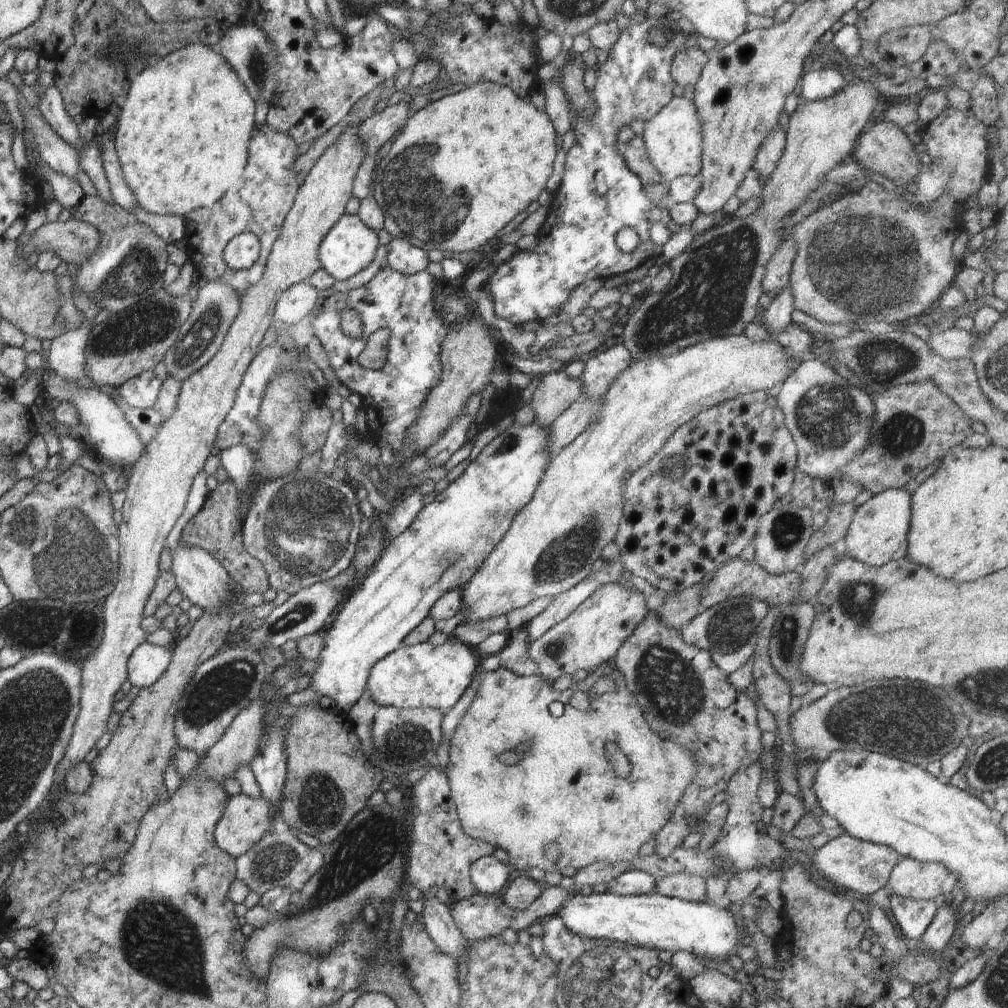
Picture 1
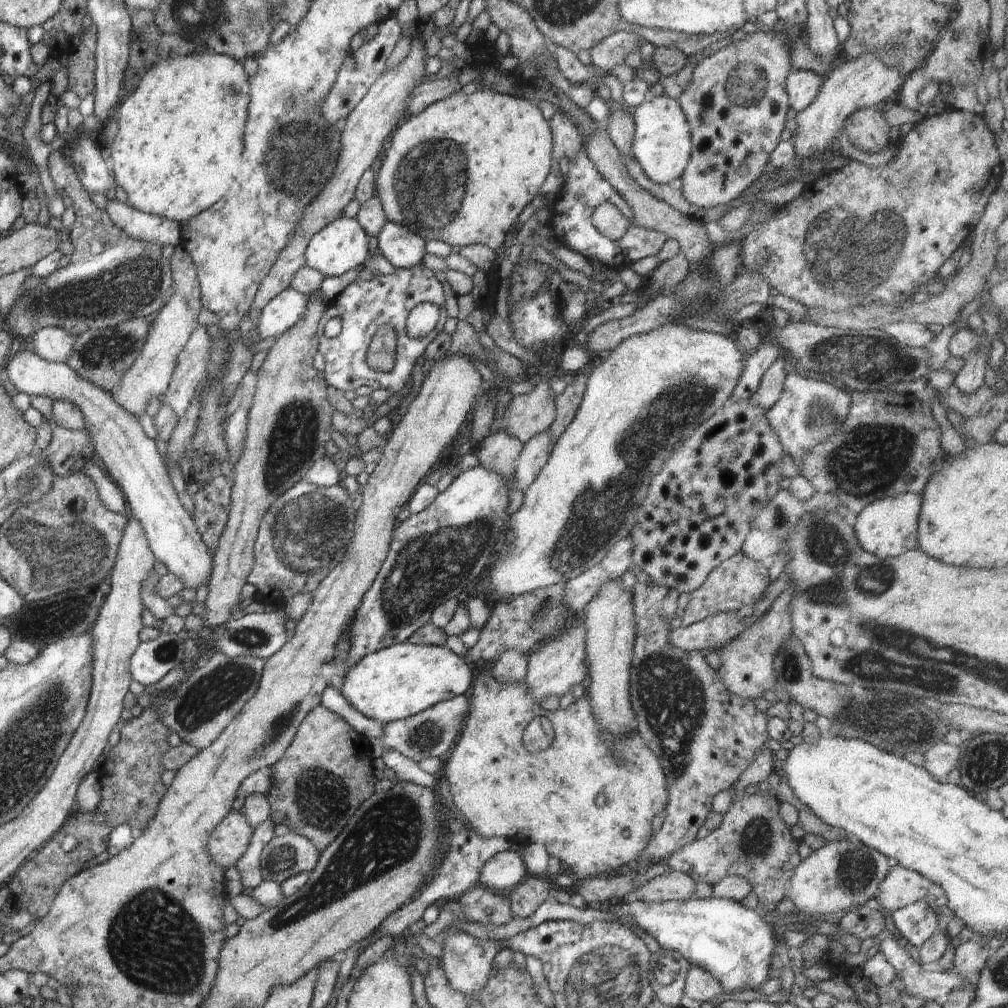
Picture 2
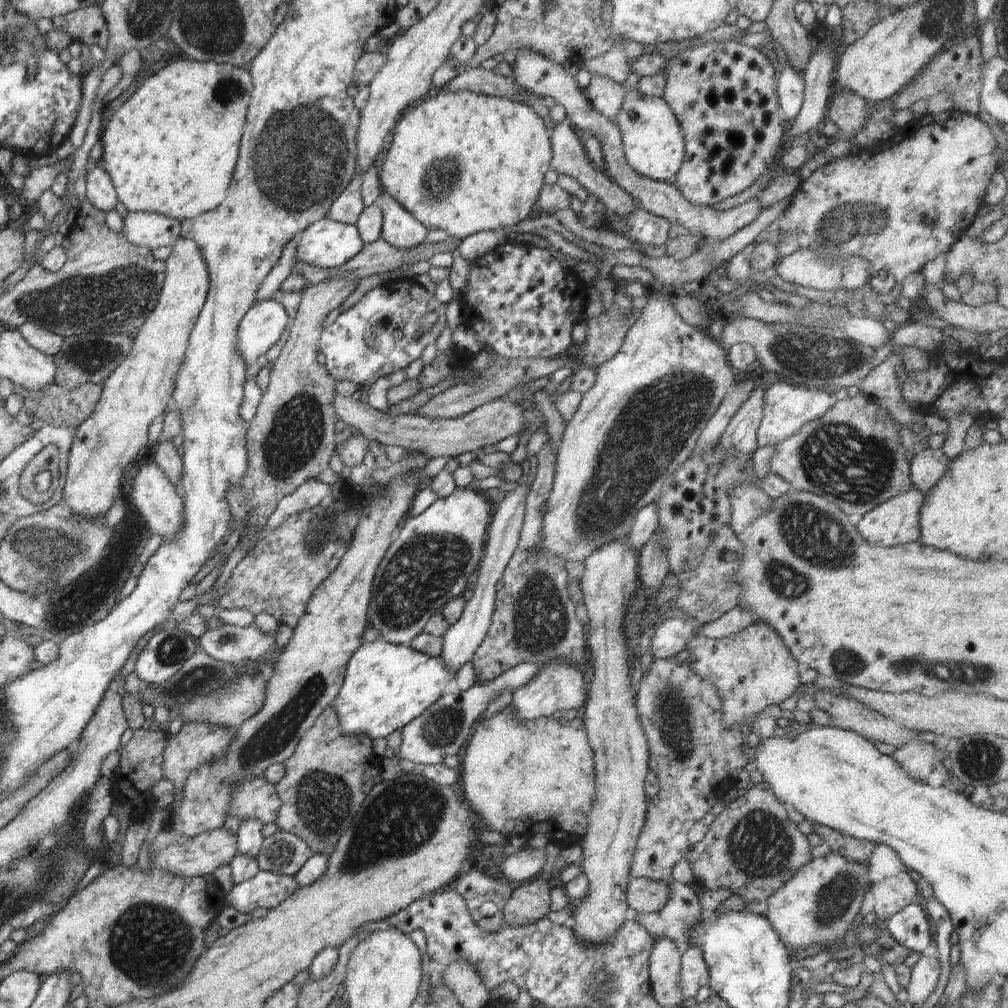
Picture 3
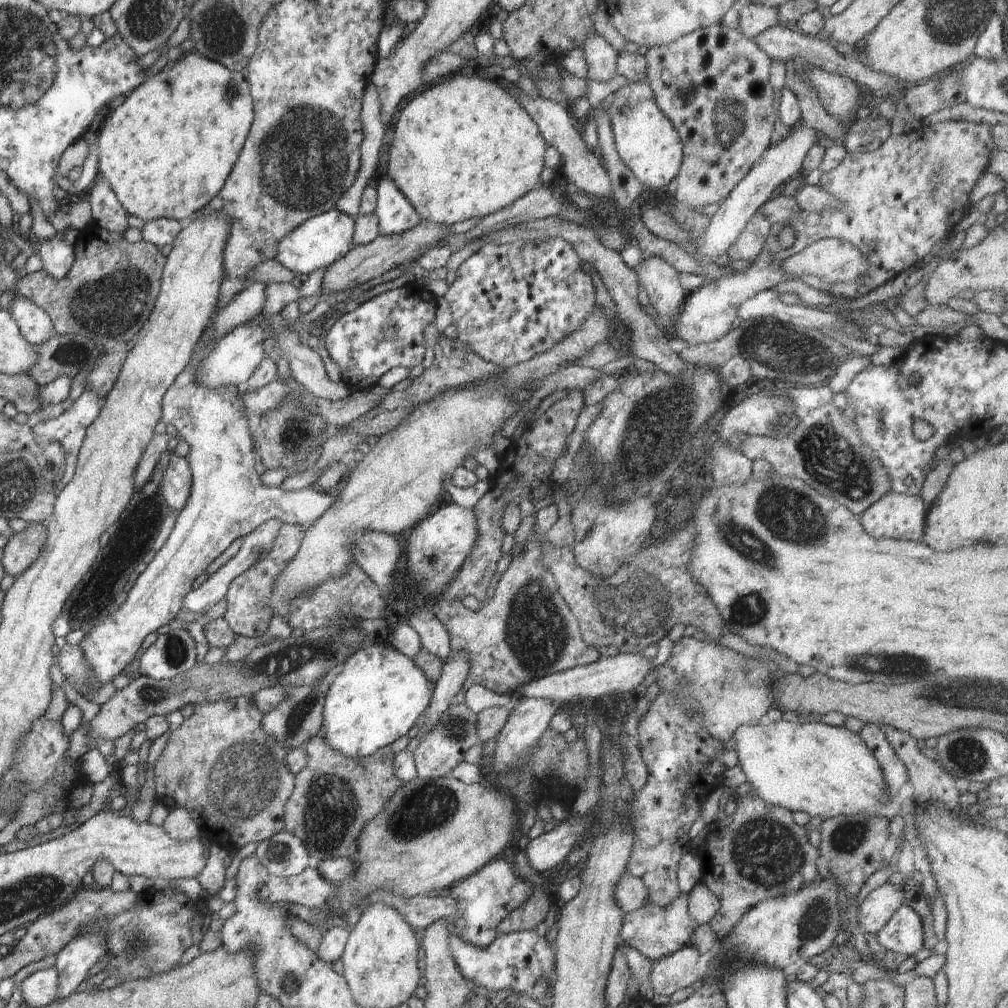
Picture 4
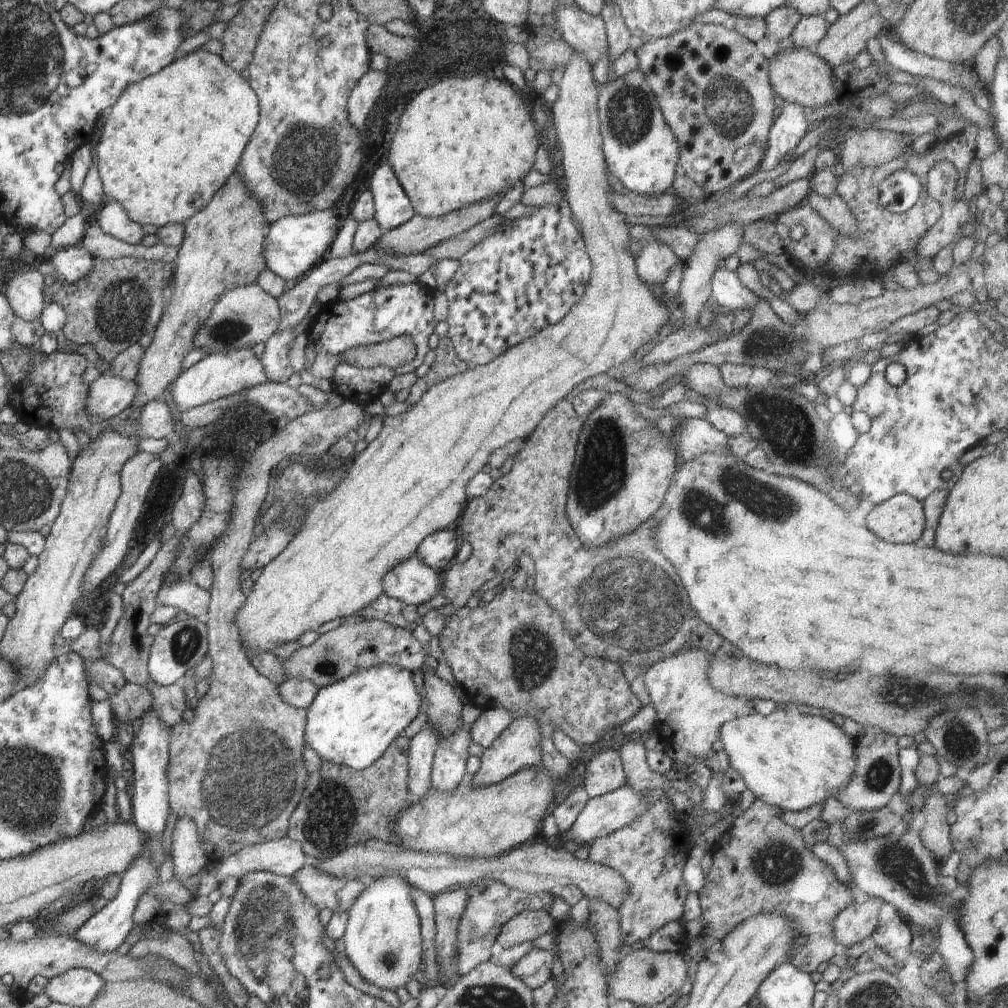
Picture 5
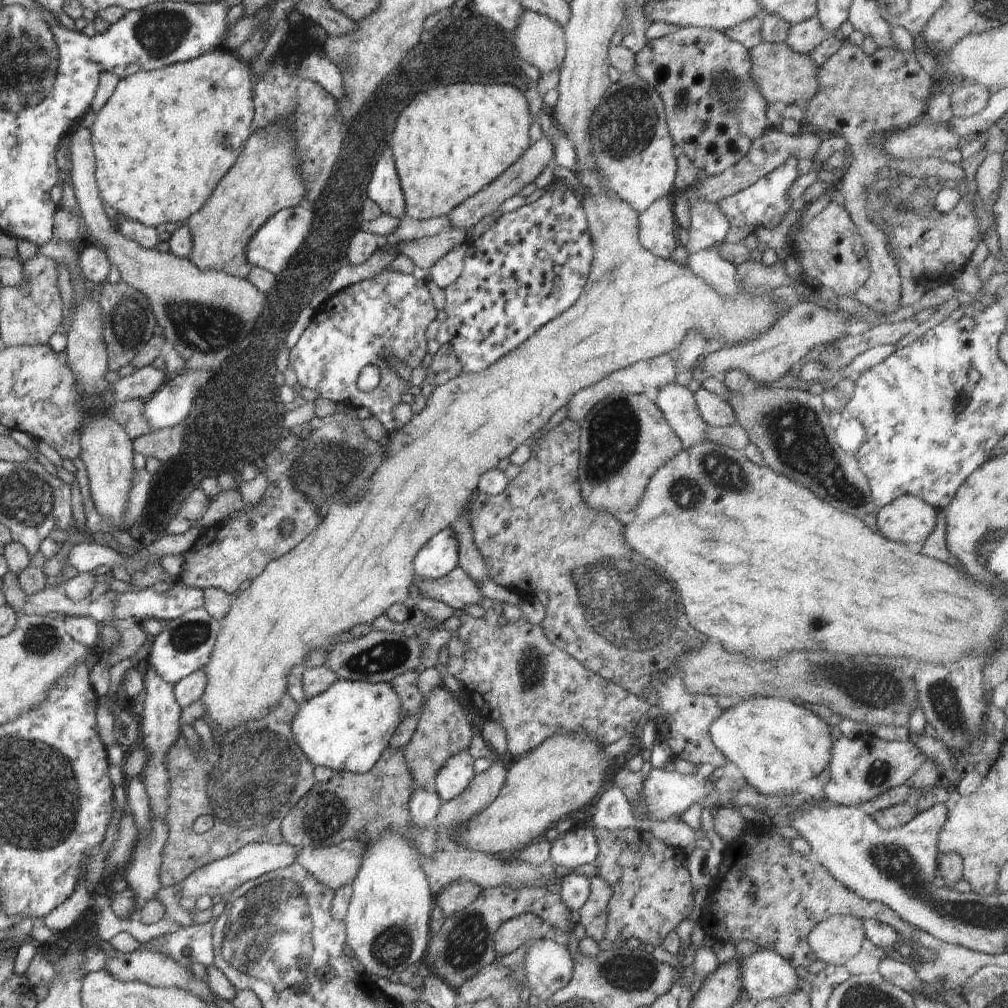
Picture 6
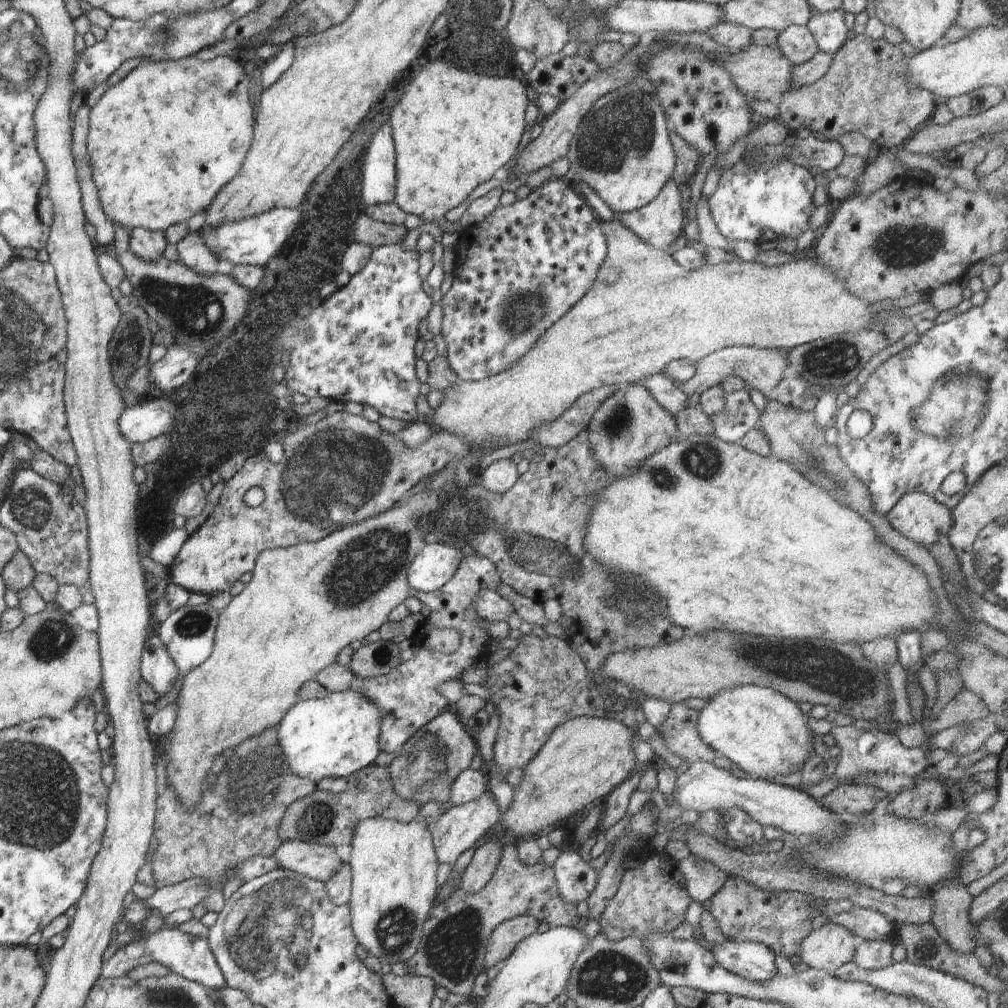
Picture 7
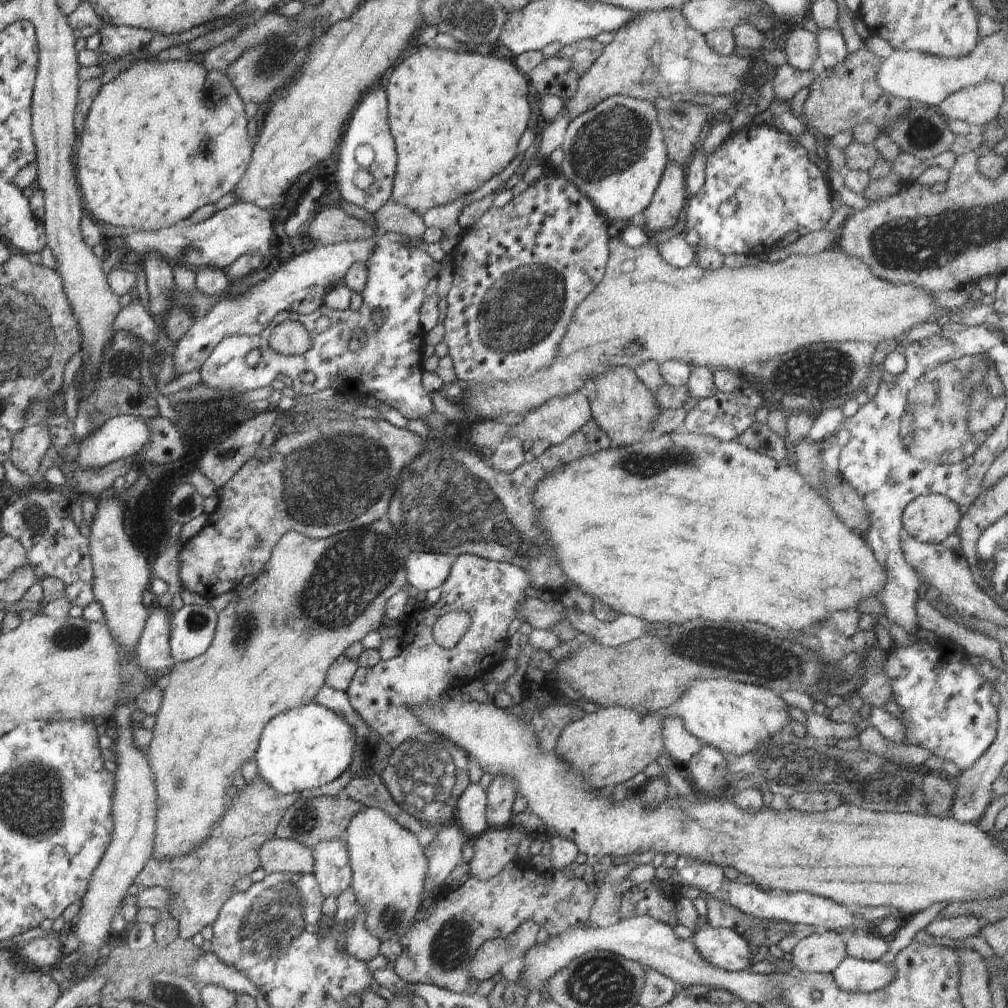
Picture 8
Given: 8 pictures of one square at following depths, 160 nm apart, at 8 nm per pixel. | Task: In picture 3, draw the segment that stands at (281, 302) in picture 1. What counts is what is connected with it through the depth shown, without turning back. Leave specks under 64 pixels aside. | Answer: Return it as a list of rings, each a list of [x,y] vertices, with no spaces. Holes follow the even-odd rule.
[[[275,300],[256,302],[246,311],[239,324],[238,344],[247,366],[254,363],[261,354],[265,355],[280,340],[286,326],[286,309]]]

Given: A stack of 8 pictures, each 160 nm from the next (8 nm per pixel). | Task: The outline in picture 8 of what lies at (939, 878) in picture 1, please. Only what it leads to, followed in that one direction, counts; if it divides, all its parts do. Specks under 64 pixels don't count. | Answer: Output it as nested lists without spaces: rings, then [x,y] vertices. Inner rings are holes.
[[[837,931],[813,933],[793,949],[793,964],[803,973],[833,973],[847,957],[846,936]]]

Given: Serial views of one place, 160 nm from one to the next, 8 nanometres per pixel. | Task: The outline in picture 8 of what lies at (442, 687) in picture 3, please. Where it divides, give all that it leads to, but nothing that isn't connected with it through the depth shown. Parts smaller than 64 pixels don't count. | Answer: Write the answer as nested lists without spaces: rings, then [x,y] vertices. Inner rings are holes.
[[[312,701],[275,716],[264,727],[255,752],[258,774],[285,795],[320,788],[348,770],[356,746],[357,736],[350,723]]]

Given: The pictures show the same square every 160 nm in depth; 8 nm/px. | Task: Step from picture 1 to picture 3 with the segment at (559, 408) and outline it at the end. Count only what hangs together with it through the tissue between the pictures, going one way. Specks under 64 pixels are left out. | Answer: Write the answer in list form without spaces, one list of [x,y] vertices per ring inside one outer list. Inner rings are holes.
[[[335,392],[334,406],[337,415],[346,426],[360,431],[369,441],[378,440],[387,447],[402,446],[402,448],[418,449],[428,460],[438,456],[456,458],[465,452],[482,449],[491,444],[497,444],[508,436],[518,435],[525,427],[526,420],[523,416],[523,407],[520,403],[508,399],[496,399],[483,404],[472,412],[453,419],[431,419],[420,415],[394,415],[383,413],[351,397],[338,396]]]

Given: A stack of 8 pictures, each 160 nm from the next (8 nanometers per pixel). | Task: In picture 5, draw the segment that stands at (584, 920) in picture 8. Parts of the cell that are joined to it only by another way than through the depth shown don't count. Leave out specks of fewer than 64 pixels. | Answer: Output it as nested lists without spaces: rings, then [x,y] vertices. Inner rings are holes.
[[[480,879],[467,886],[467,903],[457,928],[457,965],[459,976],[473,971],[479,964],[495,959],[492,945],[497,941],[500,929],[510,918],[522,911],[550,910],[555,892],[525,893],[508,888],[496,879]]]

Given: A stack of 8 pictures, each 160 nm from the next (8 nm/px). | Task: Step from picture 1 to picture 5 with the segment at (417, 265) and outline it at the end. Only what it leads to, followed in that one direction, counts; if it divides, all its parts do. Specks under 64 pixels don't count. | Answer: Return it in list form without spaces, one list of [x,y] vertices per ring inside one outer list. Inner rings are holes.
[[[389,163],[376,168],[369,190],[373,194],[376,222],[384,232],[402,226],[415,215],[411,200]]]

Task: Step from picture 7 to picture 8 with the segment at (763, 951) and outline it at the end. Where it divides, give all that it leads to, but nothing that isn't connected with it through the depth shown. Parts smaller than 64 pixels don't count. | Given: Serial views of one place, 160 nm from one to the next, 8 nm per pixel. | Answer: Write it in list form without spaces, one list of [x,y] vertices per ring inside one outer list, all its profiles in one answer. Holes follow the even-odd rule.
[[[706,927],[690,939],[702,958],[725,971],[748,971],[752,966],[749,942],[726,927]]]

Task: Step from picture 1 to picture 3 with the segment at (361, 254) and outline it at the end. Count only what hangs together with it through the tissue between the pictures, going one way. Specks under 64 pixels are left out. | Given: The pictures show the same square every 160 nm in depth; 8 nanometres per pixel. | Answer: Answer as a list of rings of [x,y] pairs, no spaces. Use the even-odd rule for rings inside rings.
[[[327,216],[298,236],[298,260],[323,269],[342,266],[365,246],[355,224],[339,223]]]

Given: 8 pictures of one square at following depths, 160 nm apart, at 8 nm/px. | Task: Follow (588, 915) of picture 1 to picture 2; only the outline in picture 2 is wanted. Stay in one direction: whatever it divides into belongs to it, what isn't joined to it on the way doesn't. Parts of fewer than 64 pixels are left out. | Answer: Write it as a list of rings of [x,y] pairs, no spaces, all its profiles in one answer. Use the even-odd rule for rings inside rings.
[[[713,896],[706,900],[647,903],[631,897],[613,902],[608,912],[617,916],[612,922],[619,921],[630,930],[639,926],[660,947],[682,953],[690,964],[700,966],[716,978],[725,992],[753,989],[769,980],[774,975],[770,968],[772,954],[781,954],[772,924],[766,924],[757,912],[733,900]]]

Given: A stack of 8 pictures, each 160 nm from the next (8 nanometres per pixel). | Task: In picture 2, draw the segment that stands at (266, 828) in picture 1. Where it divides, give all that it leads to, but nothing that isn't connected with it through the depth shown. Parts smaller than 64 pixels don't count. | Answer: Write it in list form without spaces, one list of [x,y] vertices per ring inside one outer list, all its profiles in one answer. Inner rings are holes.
[[[230,811],[210,833],[210,858],[225,869],[241,860],[250,844],[253,828],[241,811]]]

